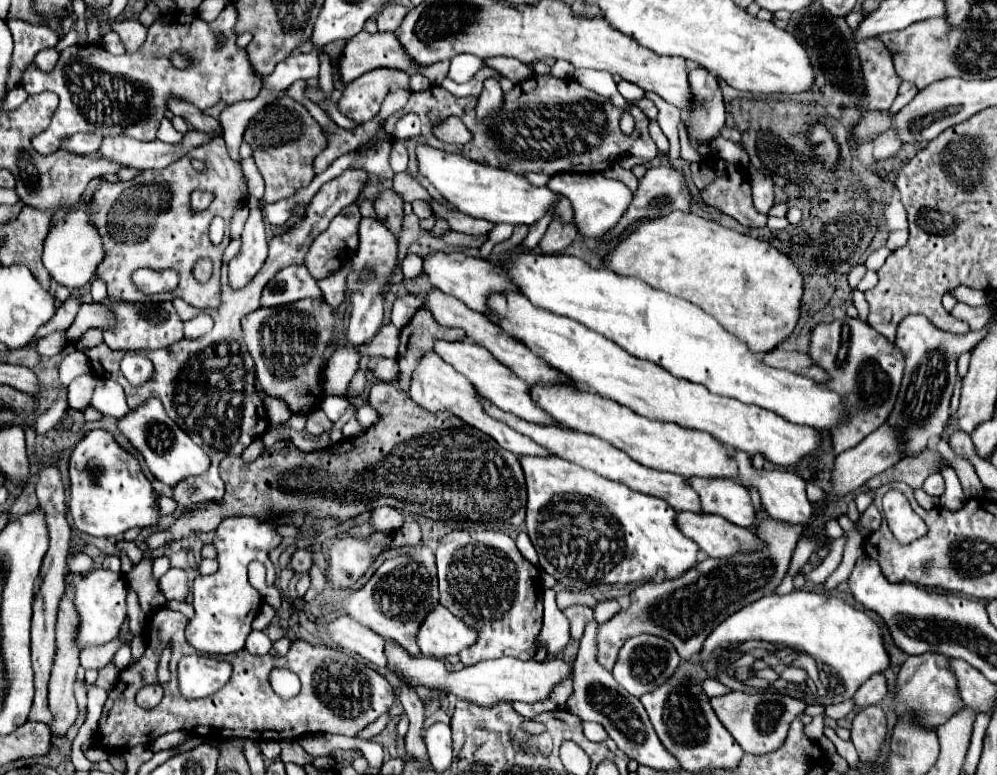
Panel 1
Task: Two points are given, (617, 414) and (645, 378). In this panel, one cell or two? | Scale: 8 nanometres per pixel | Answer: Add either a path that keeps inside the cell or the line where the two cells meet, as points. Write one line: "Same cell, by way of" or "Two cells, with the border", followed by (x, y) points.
Two cells, with the border (586, 390), (591, 393), (598, 393), (601, 397), (617, 401), (617, 403), (625, 405), (625, 407), (632, 409), (643, 417), (662, 422)

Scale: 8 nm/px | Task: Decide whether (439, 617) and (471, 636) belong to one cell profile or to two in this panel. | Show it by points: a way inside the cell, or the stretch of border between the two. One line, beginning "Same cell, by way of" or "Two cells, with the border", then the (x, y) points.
Same cell, by way of (455, 627)

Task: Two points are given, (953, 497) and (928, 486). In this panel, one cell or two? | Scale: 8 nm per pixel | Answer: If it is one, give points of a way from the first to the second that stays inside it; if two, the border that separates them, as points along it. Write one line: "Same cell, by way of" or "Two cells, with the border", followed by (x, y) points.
Two cells, with the border (940, 498), (940, 496), (943, 495), (943, 493), (945, 493), (945, 480), (943, 479), (941, 473)

